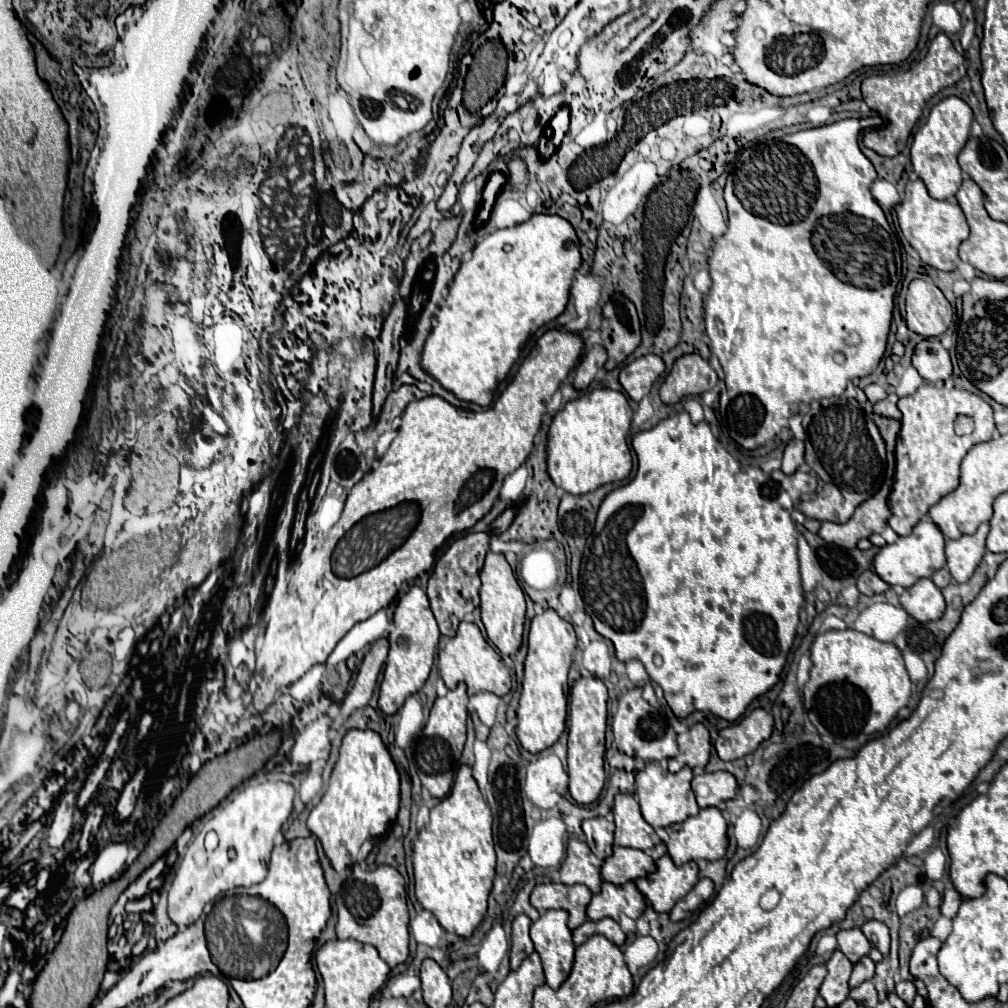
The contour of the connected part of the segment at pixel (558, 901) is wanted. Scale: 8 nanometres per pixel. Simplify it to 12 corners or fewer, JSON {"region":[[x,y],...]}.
{"region":[[539,884],[531,904],[541,912],[563,908],[569,928],[587,920],[585,884]]}

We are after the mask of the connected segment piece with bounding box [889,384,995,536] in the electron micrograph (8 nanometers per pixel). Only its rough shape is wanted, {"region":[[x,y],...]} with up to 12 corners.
{"region":[[925,384],[901,398],[889,526],[907,536],[993,438],[991,406]]}

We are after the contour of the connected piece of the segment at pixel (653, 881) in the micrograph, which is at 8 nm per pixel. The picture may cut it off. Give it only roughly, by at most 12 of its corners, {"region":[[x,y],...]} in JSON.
{"region":[[671,856],[635,884],[657,912],[669,912],[693,884],[695,862]]}

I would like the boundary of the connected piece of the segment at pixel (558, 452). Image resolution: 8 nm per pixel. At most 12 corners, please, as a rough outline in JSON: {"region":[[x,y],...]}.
{"region":[[591,390],[549,430],[551,480],[587,494],[625,480],[633,410]]}

